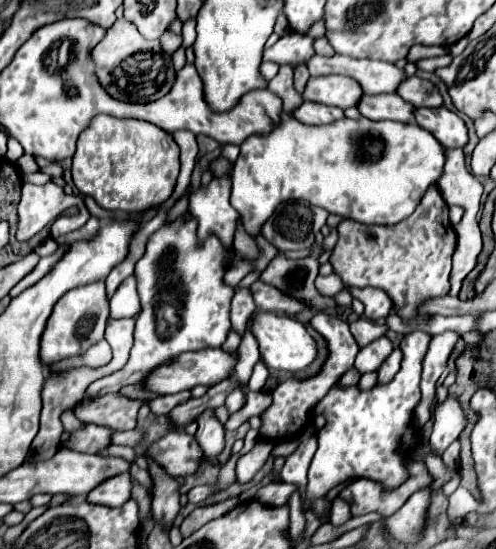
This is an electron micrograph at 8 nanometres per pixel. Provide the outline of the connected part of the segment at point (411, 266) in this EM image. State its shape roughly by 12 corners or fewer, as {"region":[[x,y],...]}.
{"region":[[439,189],[395,225],[343,219],[329,259],[403,321],[449,293],[455,231]]}

